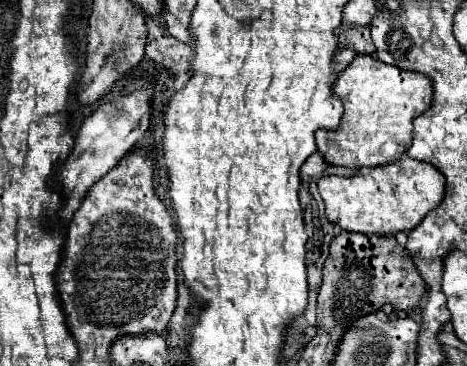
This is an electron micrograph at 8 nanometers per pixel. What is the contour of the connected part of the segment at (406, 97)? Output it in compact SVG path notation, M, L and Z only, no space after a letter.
M358 55L348 71L342 71L333 85L343 104L344 111L340 129L318 131L318 151L326 163L350 169L378 167L394 163L410 147L412 141L412 119L432 103L432 83L426 75L402 71L386 65L370 55Z

